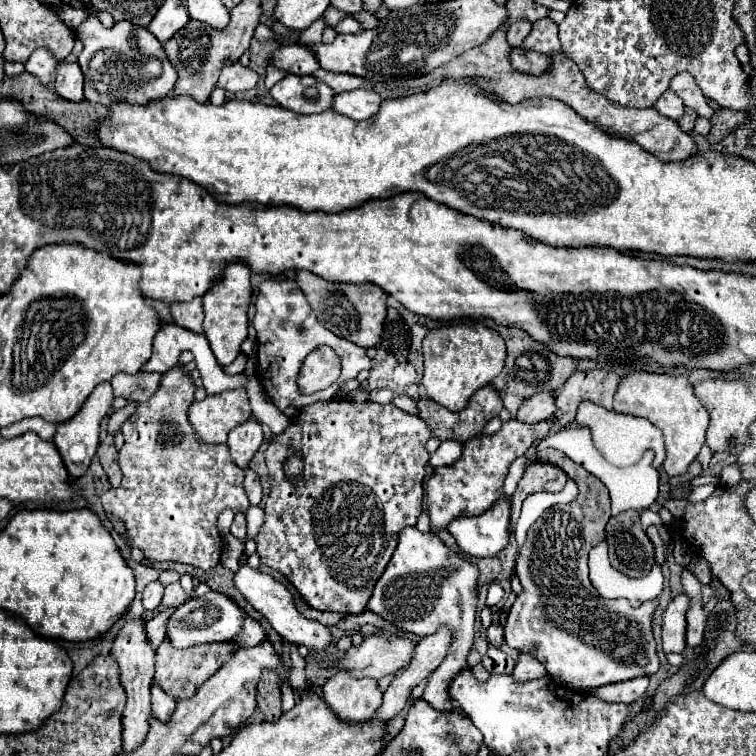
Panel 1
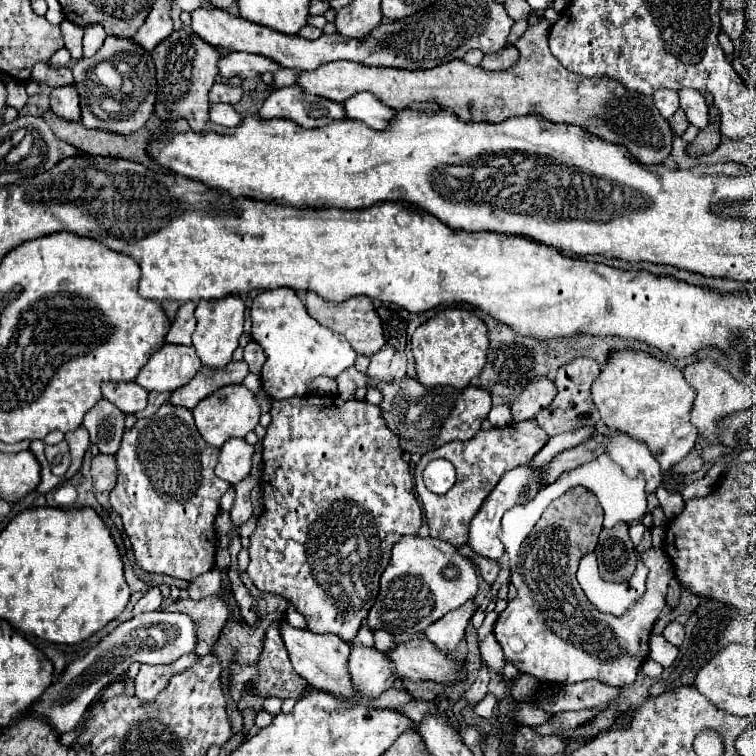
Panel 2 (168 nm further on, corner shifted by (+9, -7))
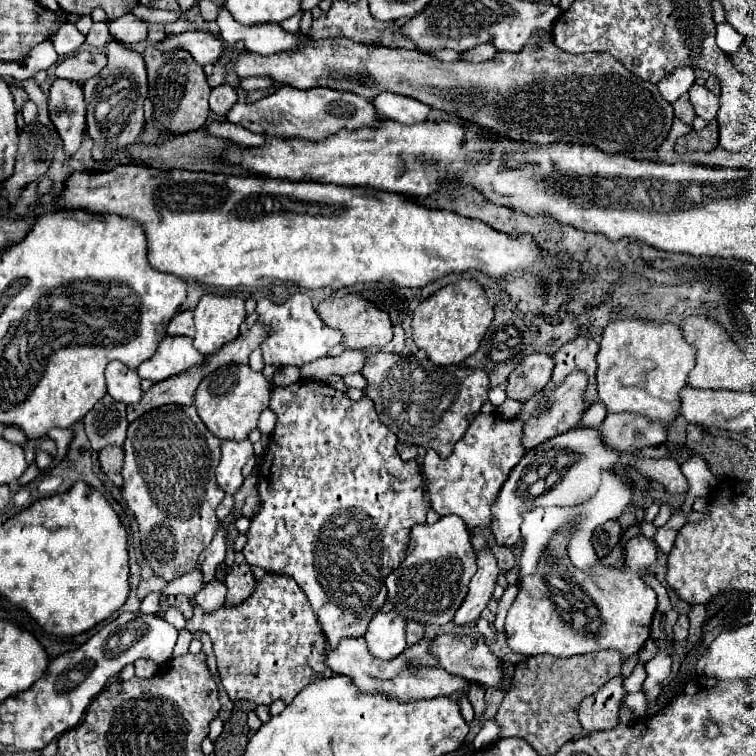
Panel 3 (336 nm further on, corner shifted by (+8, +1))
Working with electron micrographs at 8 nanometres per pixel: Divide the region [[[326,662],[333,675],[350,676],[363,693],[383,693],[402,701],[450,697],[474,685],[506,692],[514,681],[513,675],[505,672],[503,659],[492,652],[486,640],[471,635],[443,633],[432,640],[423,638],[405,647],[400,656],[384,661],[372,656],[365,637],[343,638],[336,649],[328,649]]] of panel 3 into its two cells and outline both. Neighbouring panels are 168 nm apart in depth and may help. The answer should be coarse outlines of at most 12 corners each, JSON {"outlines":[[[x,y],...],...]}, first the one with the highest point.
{"outlines":[[[443,633],[430,652],[447,672],[505,692],[513,675],[485,639]],[[365,637],[328,649],[333,675],[402,701],[473,688],[423,638],[400,656],[372,656]]]}

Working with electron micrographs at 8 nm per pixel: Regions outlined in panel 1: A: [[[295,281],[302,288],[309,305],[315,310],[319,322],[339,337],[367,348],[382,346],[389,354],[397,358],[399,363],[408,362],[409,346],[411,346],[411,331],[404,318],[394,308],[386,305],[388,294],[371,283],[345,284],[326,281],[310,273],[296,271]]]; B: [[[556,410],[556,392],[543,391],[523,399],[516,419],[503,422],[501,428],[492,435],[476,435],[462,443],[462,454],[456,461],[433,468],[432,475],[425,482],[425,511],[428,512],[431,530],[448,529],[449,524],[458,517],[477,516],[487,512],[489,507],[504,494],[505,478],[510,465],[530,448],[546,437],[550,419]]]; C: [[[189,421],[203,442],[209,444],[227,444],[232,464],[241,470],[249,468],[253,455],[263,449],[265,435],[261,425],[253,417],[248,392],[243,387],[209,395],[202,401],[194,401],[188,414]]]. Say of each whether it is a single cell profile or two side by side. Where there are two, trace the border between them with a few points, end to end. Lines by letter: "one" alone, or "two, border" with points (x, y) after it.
A: two, border (388, 309), (383, 321), (380, 345)
B: two, border (516, 417), (518, 420), (528, 423), (543, 419), (549, 420)
C: two, border (253, 417), (241, 425), (235, 426), (227, 434), (226, 443)

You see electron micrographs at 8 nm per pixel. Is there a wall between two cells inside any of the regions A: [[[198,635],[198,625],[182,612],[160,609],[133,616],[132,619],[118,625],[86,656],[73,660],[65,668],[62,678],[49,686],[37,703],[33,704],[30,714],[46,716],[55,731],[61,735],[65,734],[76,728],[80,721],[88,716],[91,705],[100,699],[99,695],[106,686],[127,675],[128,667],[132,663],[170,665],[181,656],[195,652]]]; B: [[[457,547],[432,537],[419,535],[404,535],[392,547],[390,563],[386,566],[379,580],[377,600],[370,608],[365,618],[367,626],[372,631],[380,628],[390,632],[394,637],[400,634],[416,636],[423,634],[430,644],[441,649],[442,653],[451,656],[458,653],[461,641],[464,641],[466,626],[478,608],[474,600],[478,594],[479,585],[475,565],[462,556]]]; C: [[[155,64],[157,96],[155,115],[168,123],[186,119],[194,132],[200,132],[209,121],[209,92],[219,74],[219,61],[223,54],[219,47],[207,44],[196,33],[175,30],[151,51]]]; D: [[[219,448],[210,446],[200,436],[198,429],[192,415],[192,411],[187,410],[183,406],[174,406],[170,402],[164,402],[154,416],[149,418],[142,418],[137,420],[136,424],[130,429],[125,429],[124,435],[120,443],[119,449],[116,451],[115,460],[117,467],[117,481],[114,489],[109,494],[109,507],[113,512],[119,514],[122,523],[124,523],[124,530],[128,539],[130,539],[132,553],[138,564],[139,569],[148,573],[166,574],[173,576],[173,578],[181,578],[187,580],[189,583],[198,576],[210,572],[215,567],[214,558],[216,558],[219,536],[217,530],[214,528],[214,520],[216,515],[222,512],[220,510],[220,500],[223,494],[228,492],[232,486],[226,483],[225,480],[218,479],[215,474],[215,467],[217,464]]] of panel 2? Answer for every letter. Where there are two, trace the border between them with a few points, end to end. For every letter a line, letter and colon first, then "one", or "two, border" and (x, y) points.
A: one
B: two, border (473, 601), (467, 600), (458, 607), (451, 609), (439, 619), (433, 621), (422, 633)
C: one
D: one

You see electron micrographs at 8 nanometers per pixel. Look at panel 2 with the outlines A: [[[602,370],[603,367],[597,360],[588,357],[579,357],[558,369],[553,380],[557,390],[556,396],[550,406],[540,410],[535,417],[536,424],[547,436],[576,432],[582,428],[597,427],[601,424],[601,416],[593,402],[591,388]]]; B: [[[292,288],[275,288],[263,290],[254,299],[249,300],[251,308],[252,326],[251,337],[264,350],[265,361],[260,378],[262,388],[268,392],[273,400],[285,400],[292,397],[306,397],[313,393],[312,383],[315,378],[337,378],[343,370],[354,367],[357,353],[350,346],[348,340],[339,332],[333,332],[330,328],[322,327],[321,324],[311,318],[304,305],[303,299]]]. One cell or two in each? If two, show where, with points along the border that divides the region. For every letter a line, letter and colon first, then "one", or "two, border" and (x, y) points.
A: one
B: one

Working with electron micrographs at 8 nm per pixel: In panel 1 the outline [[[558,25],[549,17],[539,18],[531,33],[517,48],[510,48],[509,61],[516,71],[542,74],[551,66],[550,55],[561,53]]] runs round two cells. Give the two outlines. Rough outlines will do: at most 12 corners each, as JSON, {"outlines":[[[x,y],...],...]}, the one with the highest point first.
{"outlines":[[[539,18],[520,45],[545,55],[561,53],[558,25]],[[520,46],[510,48],[516,71],[545,73],[550,56]]]}

